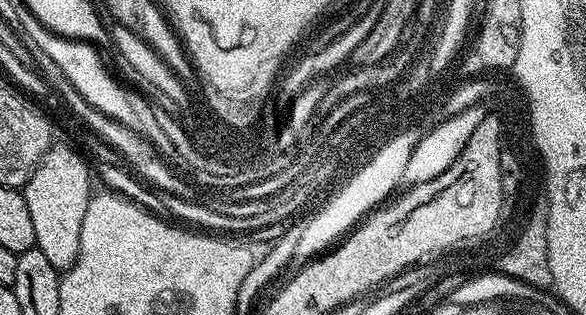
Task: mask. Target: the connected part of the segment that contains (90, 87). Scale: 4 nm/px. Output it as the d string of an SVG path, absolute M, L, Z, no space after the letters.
M39 24L28 26L26 33L34 39L34 44L39 44L50 55L50 60L54 60L54 64L58 64L58 68L62 68L62 76L66 76L66 80L70 80L70 84L74 84L74 88L82 96L82 100L88 101L98 112L105 113L106 116L112 117L123 125L139 127L139 112L132 107L127 92L116 83L117 75L115 73L112 75L108 71L107 64L100 59L100 54L96 51L99 49L93 43L64 38L61 34L55 34L54 31L47 30L45 26Z

